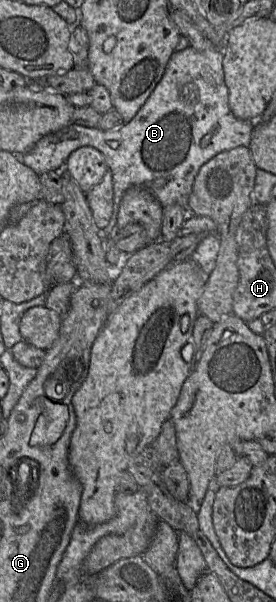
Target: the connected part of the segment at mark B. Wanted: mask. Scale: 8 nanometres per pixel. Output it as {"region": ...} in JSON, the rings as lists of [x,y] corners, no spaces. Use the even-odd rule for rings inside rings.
{"region":[[[189,46],[184,50],[175,51],[167,63],[167,66],[165,68],[161,80],[158,82],[155,89],[149,96],[149,98],[146,100],[146,102],[139,109],[139,111],[131,121],[129,121],[128,123],[124,123],[121,127],[117,129],[108,130],[108,131],[101,130],[98,127],[96,128],[83,127],[71,123],[70,125],[68,125],[67,127],[59,131],[44,136],[35,144],[35,146],[29,152],[19,157],[27,167],[31,168],[34,172],[36,172],[40,176],[49,171],[61,171],[65,167],[66,161],[69,158],[70,154],[80,147],[89,146],[99,150],[104,155],[106,163],[108,165],[108,169],[112,174],[113,190],[114,190],[113,213],[108,226],[102,231],[102,235],[105,239],[111,238],[112,230],[117,227],[121,200],[125,192],[131,187],[142,187],[147,189],[159,201],[162,207],[179,204],[181,206],[188,208],[188,200],[193,189],[195,177],[198,174],[200,168],[217,154],[240,146],[249,147],[251,142],[251,135],[252,135],[252,130],[255,122],[238,119],[231,112],[231,109],[229,107],[229,90],[225,83],[225,78],[224,78],[223,57],[224,57],[223,51],[215,47],[211,47],[204,51],[198,51],[193,47]],[[207,134],[212,135],[211,141],[206,147],[202,147],[200,145],[201,139],[203,138],[203,136]]]}

